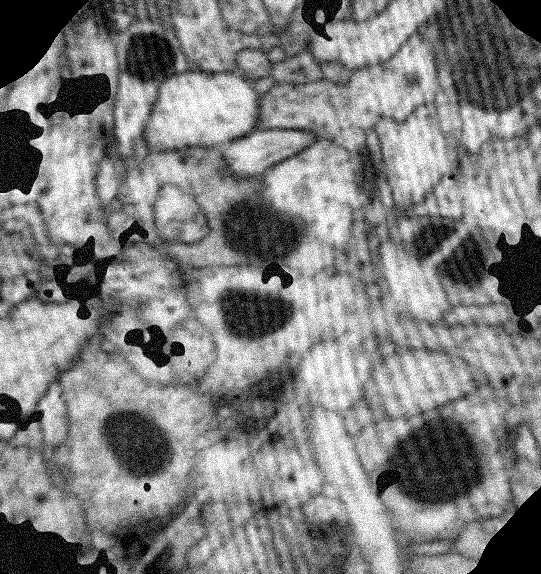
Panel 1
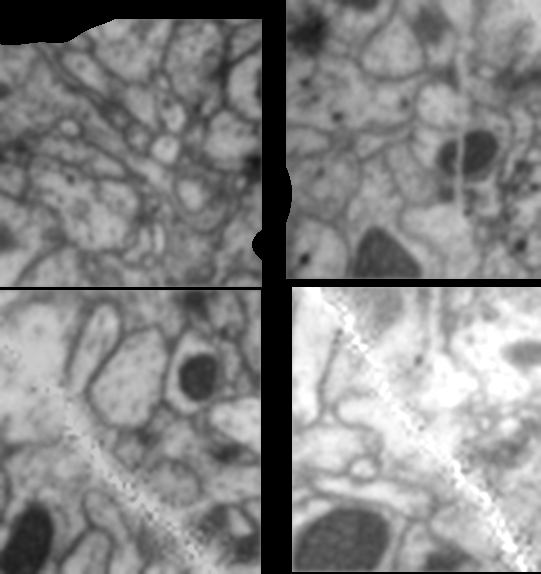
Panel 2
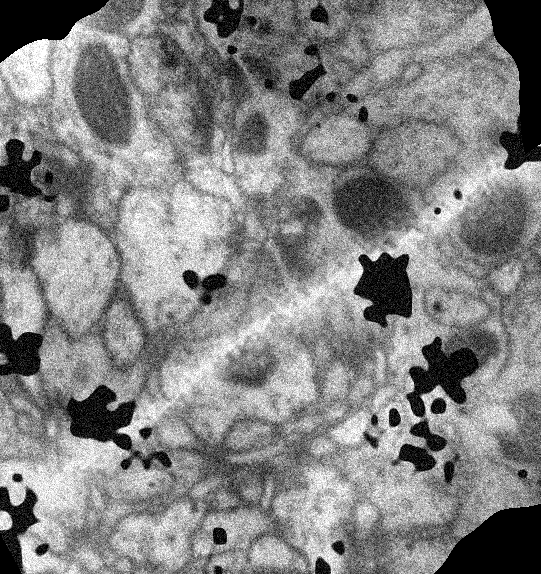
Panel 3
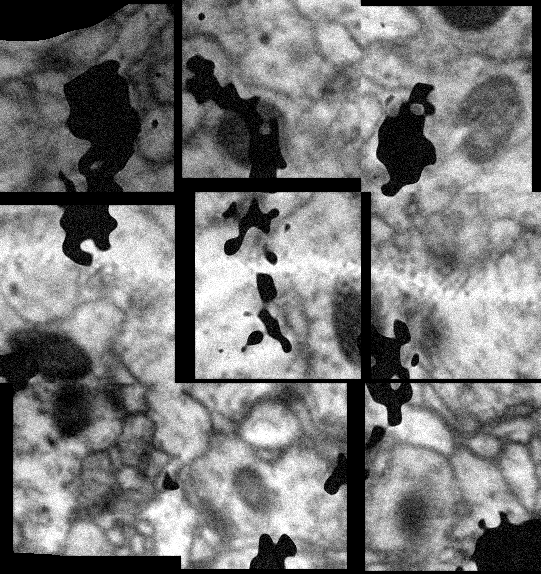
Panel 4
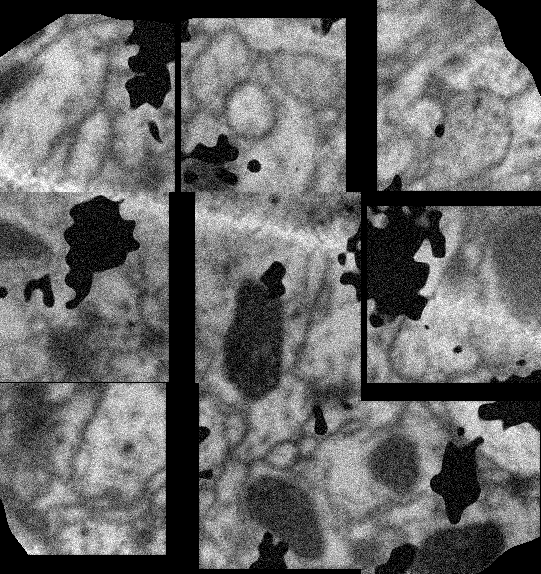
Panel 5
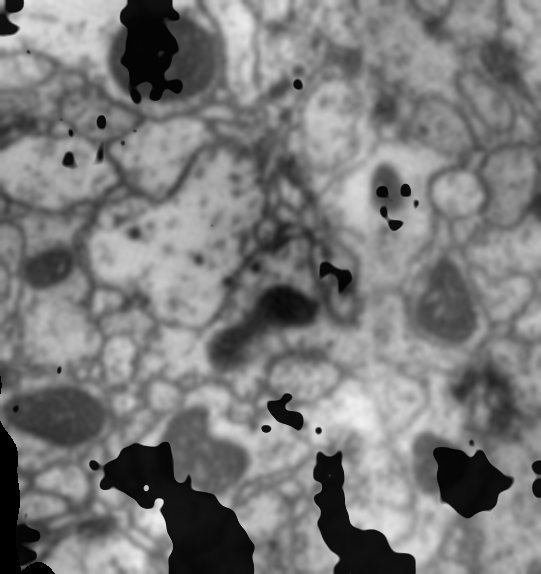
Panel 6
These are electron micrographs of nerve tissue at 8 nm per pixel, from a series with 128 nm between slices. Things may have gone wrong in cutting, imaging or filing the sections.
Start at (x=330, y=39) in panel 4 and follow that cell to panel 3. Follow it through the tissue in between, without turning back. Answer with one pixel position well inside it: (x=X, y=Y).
(x=505, y=276)

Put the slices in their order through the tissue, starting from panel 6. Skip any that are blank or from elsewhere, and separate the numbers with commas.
6, 5, 4, 3, 2, 1

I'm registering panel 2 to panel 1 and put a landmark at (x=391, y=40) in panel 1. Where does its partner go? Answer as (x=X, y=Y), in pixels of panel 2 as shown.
(x=72, y=568)

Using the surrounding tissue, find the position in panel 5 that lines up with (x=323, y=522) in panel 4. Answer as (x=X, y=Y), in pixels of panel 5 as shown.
(x=345, y=488)

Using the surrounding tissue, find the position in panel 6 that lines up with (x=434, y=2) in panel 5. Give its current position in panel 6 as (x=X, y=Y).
(x=416, y=14)

